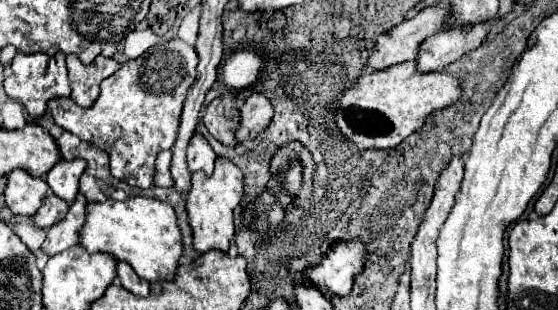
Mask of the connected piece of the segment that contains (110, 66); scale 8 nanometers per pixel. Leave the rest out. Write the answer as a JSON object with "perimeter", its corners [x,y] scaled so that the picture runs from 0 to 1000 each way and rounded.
{"perimeter":[[[118,177],[118,203],[129,274],[125,319],[136,326],[143,345],[161,345],[176,313],[179,268],[215,223],[211,197],[186,177],[176,177],[161,216],[147,210],[136,177]]]}

